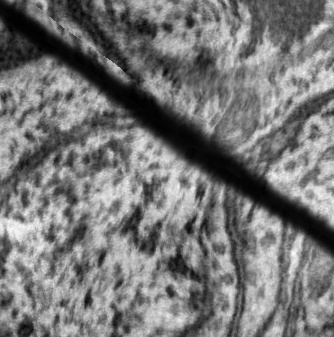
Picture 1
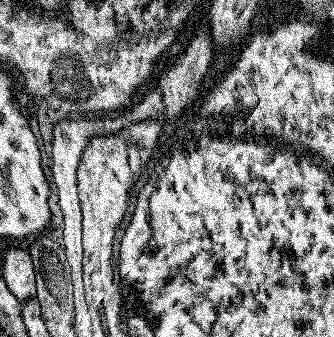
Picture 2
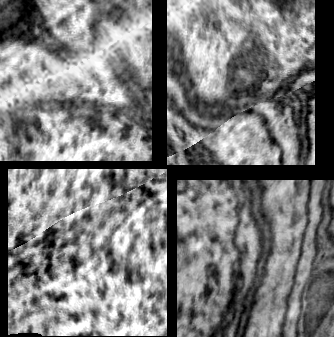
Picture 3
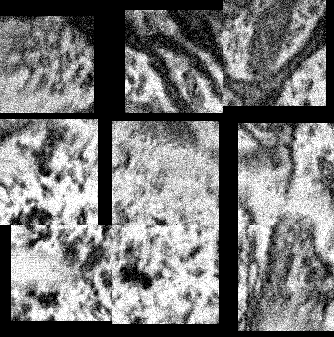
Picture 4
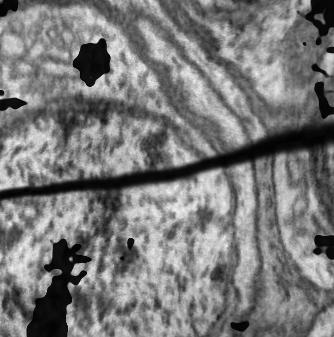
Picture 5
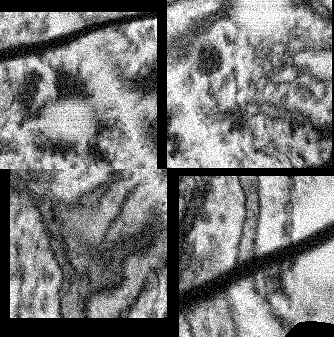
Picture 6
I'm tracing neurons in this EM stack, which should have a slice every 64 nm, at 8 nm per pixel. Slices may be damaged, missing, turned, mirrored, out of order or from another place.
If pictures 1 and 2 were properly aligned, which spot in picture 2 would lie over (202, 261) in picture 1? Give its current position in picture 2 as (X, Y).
(141, 277)

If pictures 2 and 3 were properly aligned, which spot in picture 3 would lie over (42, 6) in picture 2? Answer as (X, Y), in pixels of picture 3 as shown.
(271, 21)

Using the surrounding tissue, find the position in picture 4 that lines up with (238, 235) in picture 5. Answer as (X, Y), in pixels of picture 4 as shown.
(263, 242)

